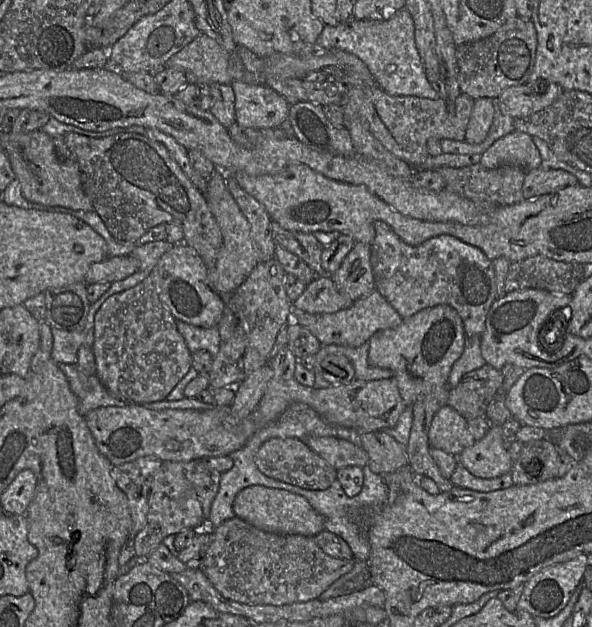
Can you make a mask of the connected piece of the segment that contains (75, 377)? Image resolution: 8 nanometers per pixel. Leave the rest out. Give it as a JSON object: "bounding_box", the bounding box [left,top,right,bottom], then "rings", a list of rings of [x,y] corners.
{"bounding_box":[58,363,126,417],"rings":[[[58,363],[58,366],[66,376],[70,389],[77,397],[78,412],[81,416],[84,417],[88,412],[99,407],[126,405],[126,401],[112,396],[96,375],[85,376],[74,364]]]}

